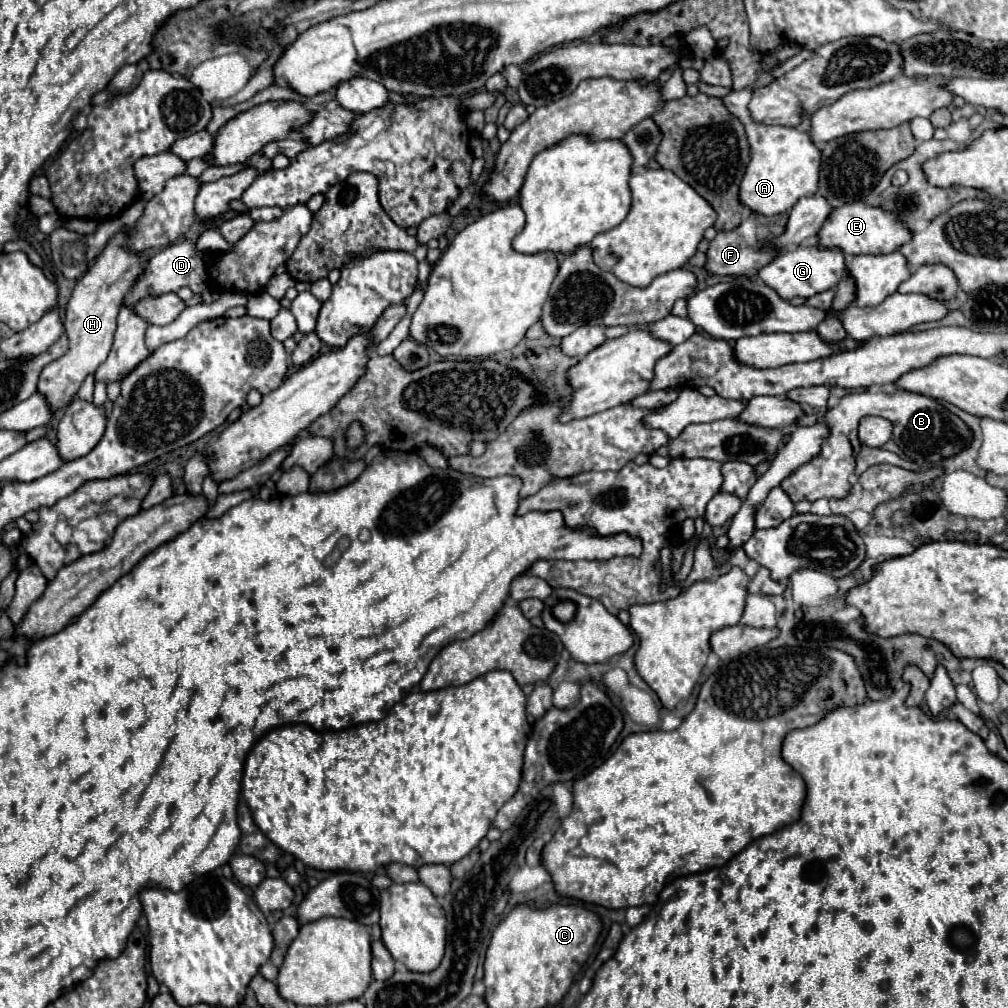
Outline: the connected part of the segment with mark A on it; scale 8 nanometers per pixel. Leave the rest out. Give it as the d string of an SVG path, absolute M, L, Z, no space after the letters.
M745 88L739 92L731 92L729 96L723 98L727 110L743 122L751 144L751 162L741 182L739 196L741 196L741 202L749 206L753 212L759 212L763 216L775 216L791 210L799 198L813 196L817 192L821 150L813 144L807 132L801 132L797 128L787 128L787 126L767 126L767 124L753 122L751 112L747 108L751 94L753 94L753 88Z

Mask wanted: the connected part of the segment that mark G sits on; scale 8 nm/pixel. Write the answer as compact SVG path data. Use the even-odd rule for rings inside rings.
M809 246L809 248L793 248L787 252L781 252L771 264L759 270L759 278L769 288L775 288L775 292L783 300L791 300L795 296L811 298L819 292L833 288L841 280L843 272L845 272L845 254L839 252L839 248Z

